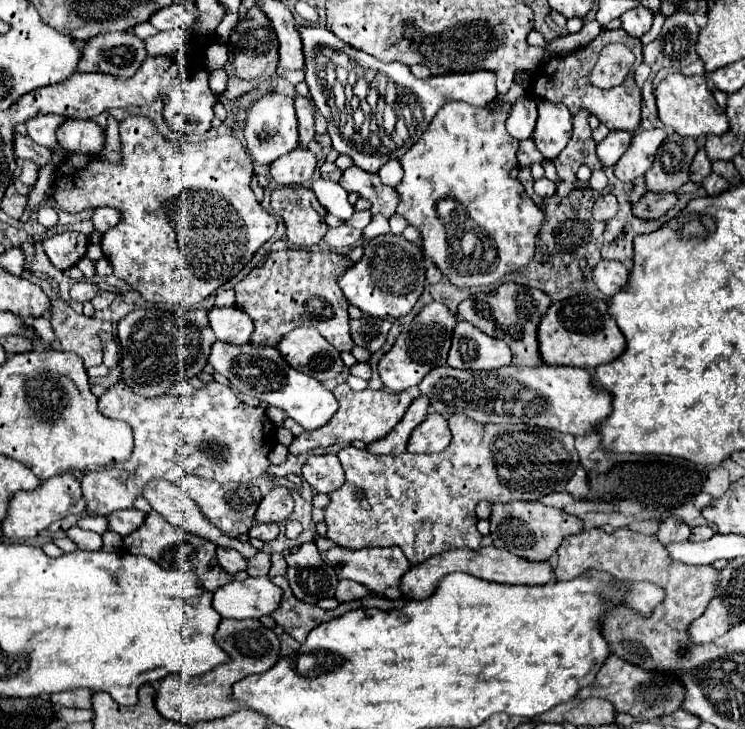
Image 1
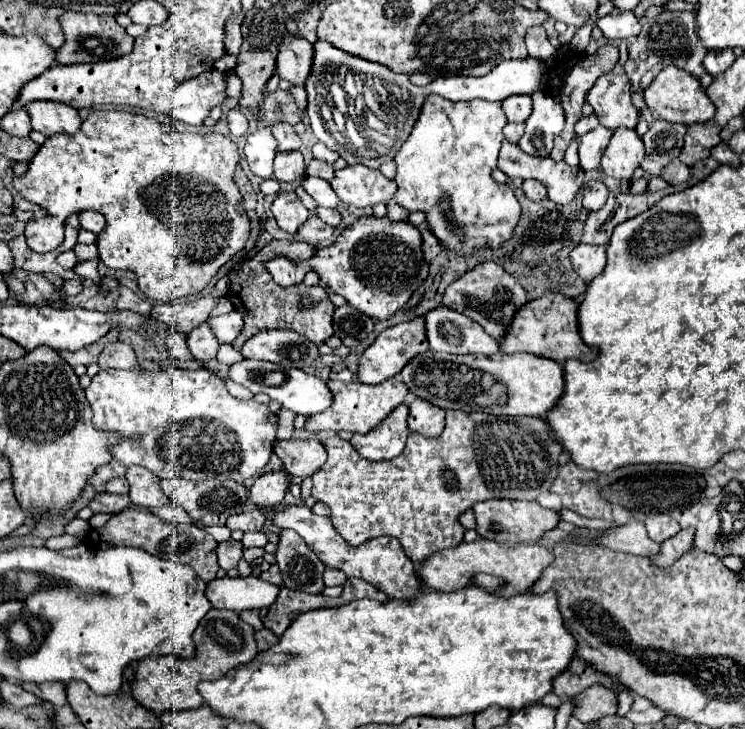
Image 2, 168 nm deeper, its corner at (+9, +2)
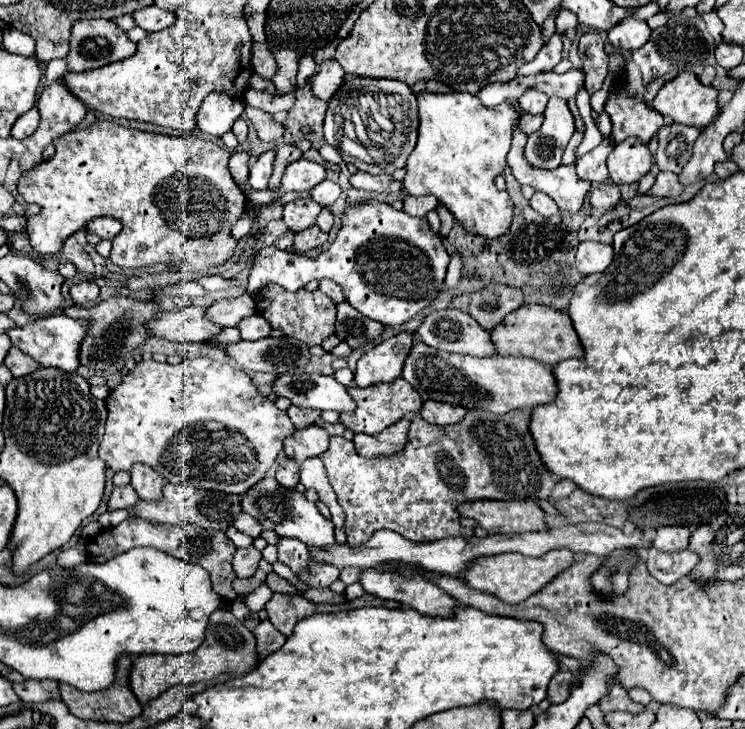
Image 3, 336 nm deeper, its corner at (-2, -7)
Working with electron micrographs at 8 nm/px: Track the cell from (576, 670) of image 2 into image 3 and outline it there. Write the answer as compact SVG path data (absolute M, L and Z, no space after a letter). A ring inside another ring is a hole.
M559 670L559 672L551 678L551 682L549 682L549 686L547 686L547 700L549 700L551 704L563 702L563 700L569 696L569 686L571 686L575 680L577 680L577 676L575 676L573 672L569 672L569 670Z

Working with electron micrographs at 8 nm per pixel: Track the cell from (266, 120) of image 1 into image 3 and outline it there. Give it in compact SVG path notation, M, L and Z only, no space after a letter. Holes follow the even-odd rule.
M265 152L259 156L259 160L251 166L251 174L249 174L249 184L255 190L265 190L269 176L273 172L273 162L275 162L275 154L273 152Z

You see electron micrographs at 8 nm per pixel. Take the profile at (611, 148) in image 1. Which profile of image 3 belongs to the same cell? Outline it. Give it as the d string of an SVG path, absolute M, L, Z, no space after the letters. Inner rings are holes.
M605 138L595 150L579 156L575 160L575 170L577 170L577 176L581 176L583 180L589 180L591 184L601 184L609 178L609 172L607 172L607 156L611 152L611 148L615 146L615 140L611 138Z

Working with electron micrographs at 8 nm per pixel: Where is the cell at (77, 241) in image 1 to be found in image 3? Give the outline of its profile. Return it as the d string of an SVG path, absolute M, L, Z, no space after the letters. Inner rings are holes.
M97 120L91 126L83 128L83 130L71 130L59 138L53 140L55 146L55 156L47 162L43 162L39 168L35 168L35 172L29 172L27 176L21 176L19 180L19 192L27 202L35 202L41 206L41 212L35 216L29 216L27 220L27 232L31 236L31 246L39 252L39 254L55 254L61 250L63 242L77 232L79 228L85 228L85 224L97 216L113 216L117 220L121 220L123 230L113 238L113 250L111 250L111 260L121 266L121 268L139 268L139 266L151 266L151 264L175 264L177 270L201 270L201 268L211 268L211 266L223 266L231 256L233 250L237 246L237 242L231 238L231 226L239 220L239 216L243 214L245 206L247 206L247 198L243 194L243 190L237 190L237 184L227 168L229 164L229 152L227 148L221 148L209 140L203 138L193 138L193 136L161 136L161 134L151 134L151 132L141 132L141 130L131 130L131 128L123 128L115 122L109 120Z

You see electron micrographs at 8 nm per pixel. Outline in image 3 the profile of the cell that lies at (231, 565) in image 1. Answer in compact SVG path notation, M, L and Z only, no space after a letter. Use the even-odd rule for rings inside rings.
M255 546L239 548L233 558L233 570L237 572L237 578L253 576L255 570L259 568L259 560L261 560L261 552Z

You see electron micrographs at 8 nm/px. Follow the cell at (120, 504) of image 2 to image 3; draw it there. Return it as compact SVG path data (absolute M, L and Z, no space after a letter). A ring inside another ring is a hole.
M125 484L125 486L115 486L115 488L113 488L113 494L111 494L111 498L109 498L109 510L131 508L137 500L139 500L139 496L133 492L131 484Z

